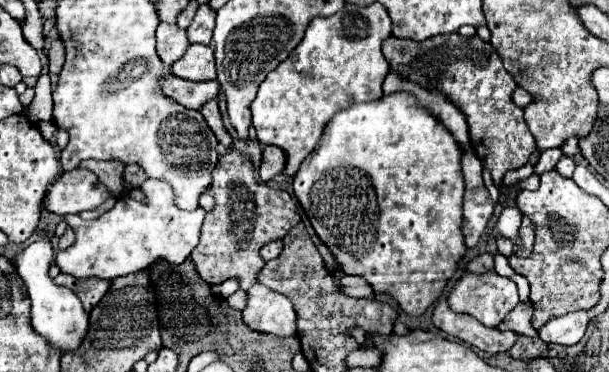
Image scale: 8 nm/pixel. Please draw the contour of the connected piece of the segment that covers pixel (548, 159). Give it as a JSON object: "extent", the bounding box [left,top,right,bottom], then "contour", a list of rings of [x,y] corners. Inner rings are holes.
{"extent":[535,148,563,174],"contour":[[[551,148],[551,150],[541,152],[539,162],[535,164],[535,172],[537,172],[537,174],[543,174],[543,172],[547,172],[547,170],[553,170],[555,164],[557,164],[557,160],[559,160],[561,156],[563,156],[561,148]]]}

